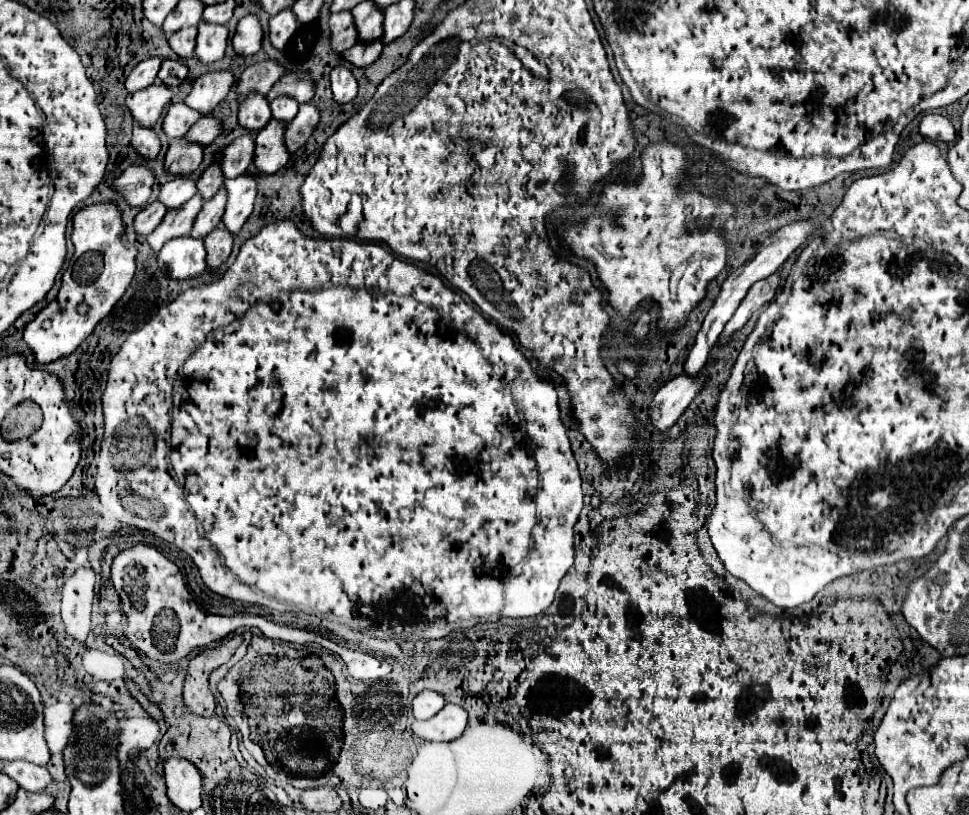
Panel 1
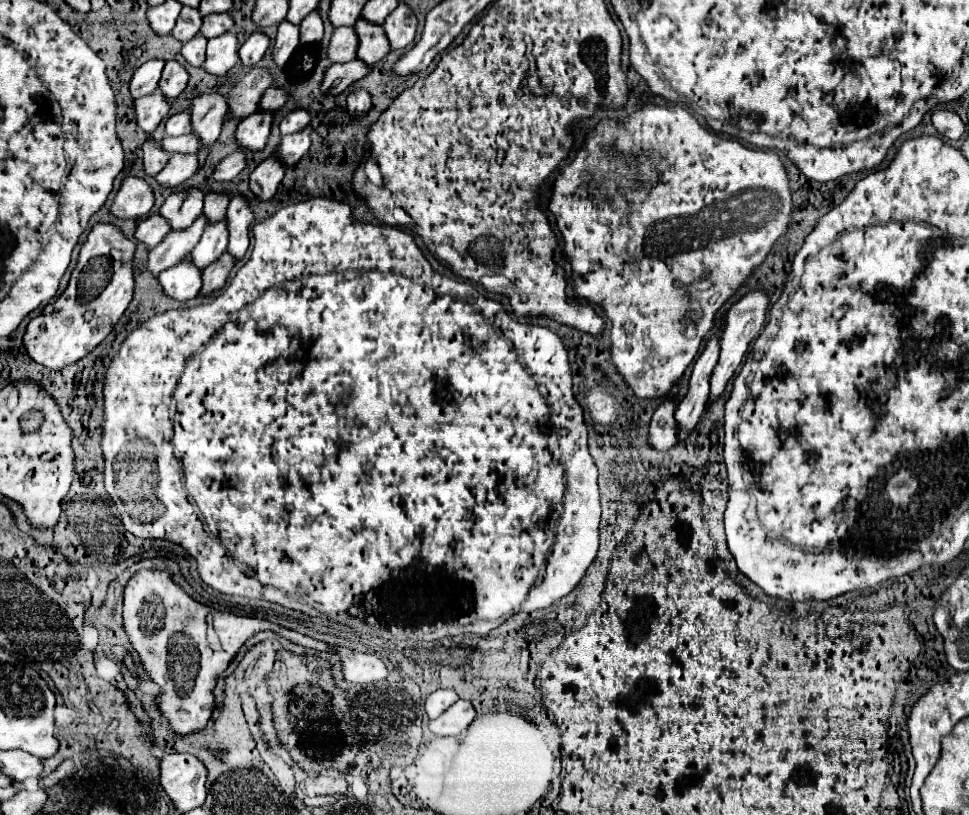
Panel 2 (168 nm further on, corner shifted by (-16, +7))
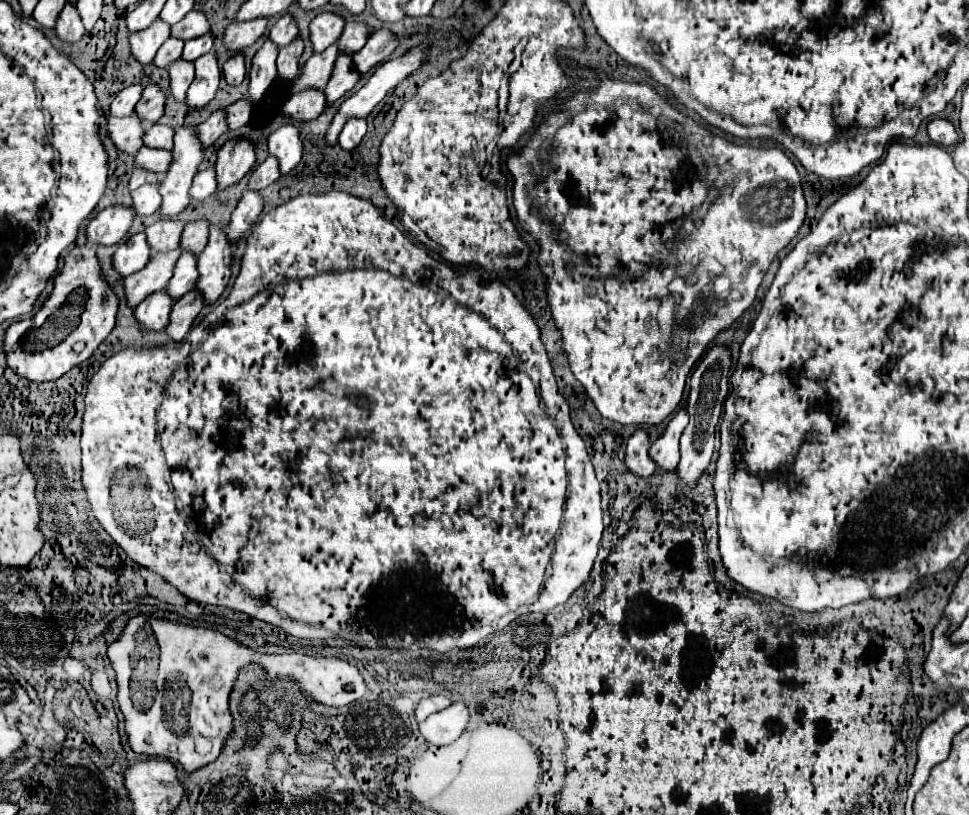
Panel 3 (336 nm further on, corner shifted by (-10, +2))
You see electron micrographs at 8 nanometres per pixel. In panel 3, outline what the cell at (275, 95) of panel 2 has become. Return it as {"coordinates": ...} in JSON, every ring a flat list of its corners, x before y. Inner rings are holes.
{"coordinates":[[244,97,236,103,232,103,230,107,226,107,226,113,228,113,228,127,230,129,240,129,242,125,246,125,252,119,254,103]]}

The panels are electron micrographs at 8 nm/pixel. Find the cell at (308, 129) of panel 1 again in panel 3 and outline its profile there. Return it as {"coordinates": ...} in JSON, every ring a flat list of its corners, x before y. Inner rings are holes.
{"coordinates":[[268,157,264,163,260,163,258,167,254,167,248,187,260,191,260,189,268,187,270,183,278,181,280,175,282,175,282,173,278,173,278,161,274,161,274,157]]}

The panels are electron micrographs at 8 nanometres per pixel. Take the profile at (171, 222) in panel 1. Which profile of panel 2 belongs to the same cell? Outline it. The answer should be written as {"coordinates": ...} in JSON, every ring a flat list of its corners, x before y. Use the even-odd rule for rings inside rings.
{"coordinates":[[198,216,196,222,192,224,192,228,186,228,184,232,170,232,160,246,156,246,150,254,148,254,148,262,146,268,152,276,158,276,160,272,176,266,180,260,184,260,192,248,200,242,200,236,204,232,206,226,206,218]]}

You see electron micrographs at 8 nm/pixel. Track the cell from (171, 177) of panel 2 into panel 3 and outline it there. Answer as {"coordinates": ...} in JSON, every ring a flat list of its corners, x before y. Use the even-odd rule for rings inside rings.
{"coordinates":[[158,183,138,187,136,191,132,191,132,199,132,207,138,215,152,215,154,211,158,211,158,205,162,205,162,197,158,197]]}

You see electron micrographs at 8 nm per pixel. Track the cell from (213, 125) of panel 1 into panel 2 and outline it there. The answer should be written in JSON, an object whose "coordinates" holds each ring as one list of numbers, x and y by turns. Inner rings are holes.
{"coordinates":[[184,134,178,138,164,136,160,142,160,148,168,154,196,154,200,148,200,142,192,134]]}

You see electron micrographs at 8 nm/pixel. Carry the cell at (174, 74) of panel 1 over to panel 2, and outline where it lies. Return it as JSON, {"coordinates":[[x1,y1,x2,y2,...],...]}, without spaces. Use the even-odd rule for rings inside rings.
{"coordinates":[[166,62,160,84,158,84,160,92,168,100,174,100,176,96,180,96,184,92,186,82,188,82,188,72,178,62]]}

